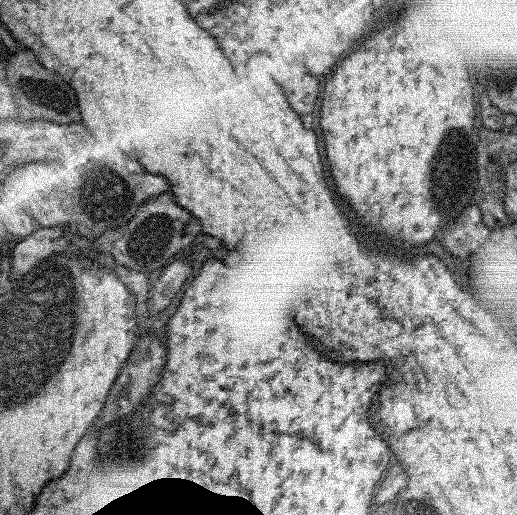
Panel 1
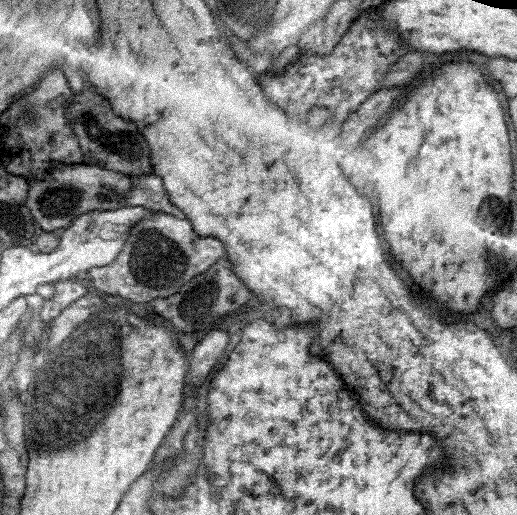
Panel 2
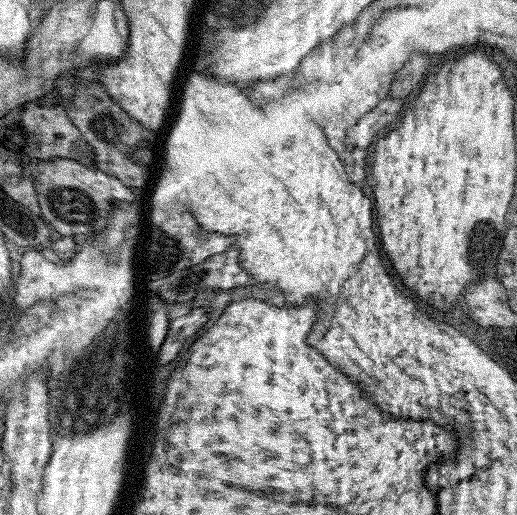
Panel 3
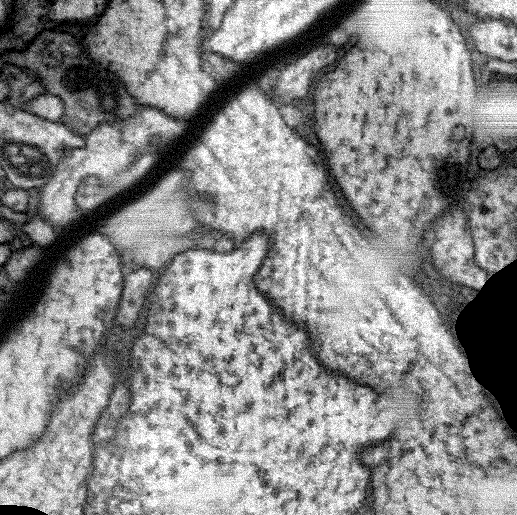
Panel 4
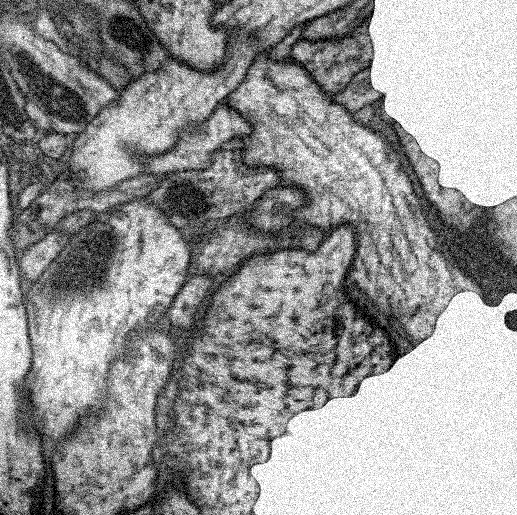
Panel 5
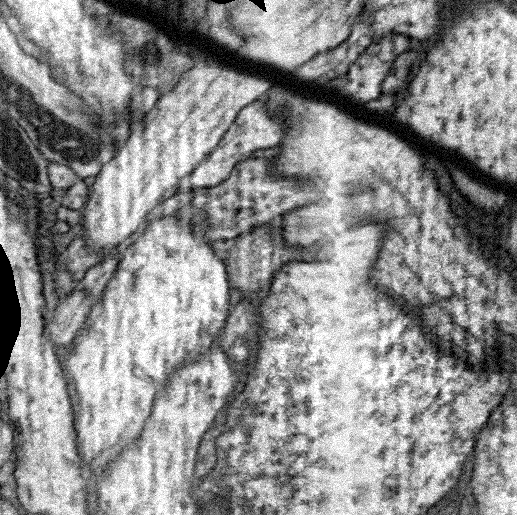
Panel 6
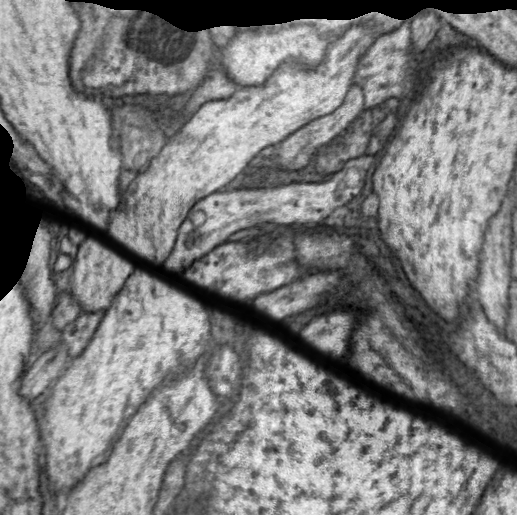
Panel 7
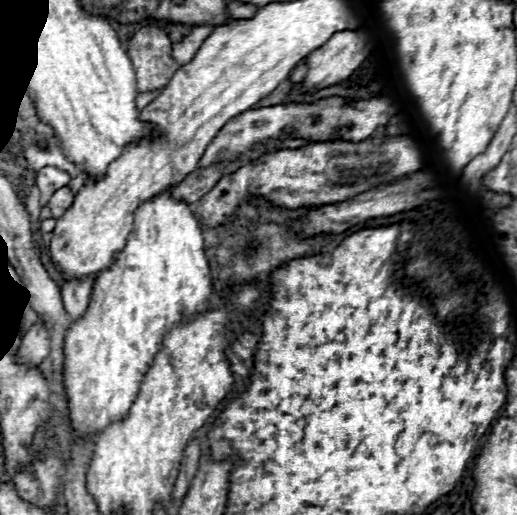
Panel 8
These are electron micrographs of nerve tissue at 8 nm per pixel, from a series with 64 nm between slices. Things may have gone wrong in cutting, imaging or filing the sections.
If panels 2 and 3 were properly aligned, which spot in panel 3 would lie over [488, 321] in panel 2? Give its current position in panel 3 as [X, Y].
[466, 324]

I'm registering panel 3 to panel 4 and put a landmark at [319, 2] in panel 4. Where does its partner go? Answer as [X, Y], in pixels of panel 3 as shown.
[315, 30]

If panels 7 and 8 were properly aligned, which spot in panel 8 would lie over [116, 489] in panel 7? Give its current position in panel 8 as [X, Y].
[139, 453]

